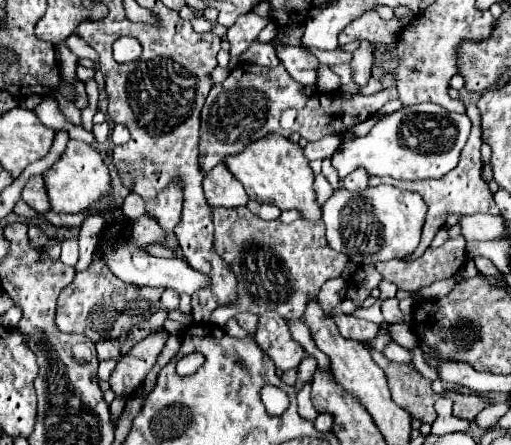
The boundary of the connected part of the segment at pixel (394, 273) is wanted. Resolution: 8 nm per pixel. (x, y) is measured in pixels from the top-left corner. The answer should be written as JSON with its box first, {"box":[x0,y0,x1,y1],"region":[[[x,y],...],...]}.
{"box":[375,237,465,303],"region":[[[457,237],[457,239],[447,239],[437,249],[431,249],[429,247],[415,261],[409,261],[407,263],[407,261],[401,261],[401,259],[391,259],[391,261],[385,261],[385,263],[375,263],[375,267],[383,275],[383,279],[395,283],[399,289],[403,289],[407,293],[413,293],[413,299],[419,303],[425,297],[423,295],[417,295],[417,291],[423,289],[423,287],[429,287],[437,279],[449,279],[449,277],[453,277],[459,271],[461,263],[463,263],[463,257],[465,257],[465,239],[463,237]]]}

